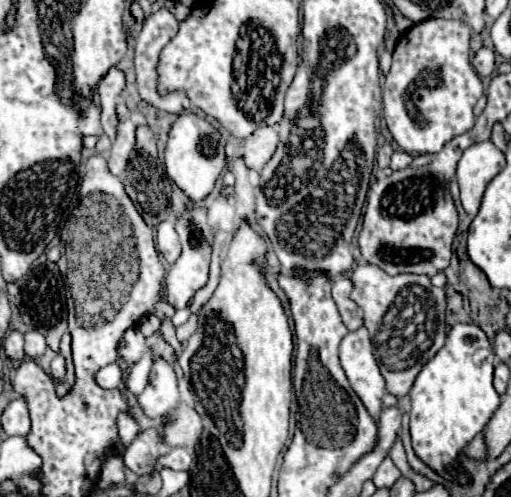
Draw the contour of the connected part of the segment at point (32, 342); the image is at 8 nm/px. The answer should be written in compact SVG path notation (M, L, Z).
M31 330L31 332L25 334L25 354L27 354L29 358L37 358L37 356L41 356L41 354L45 352L45 348L47 348L45 338L43 338L39 332Z

